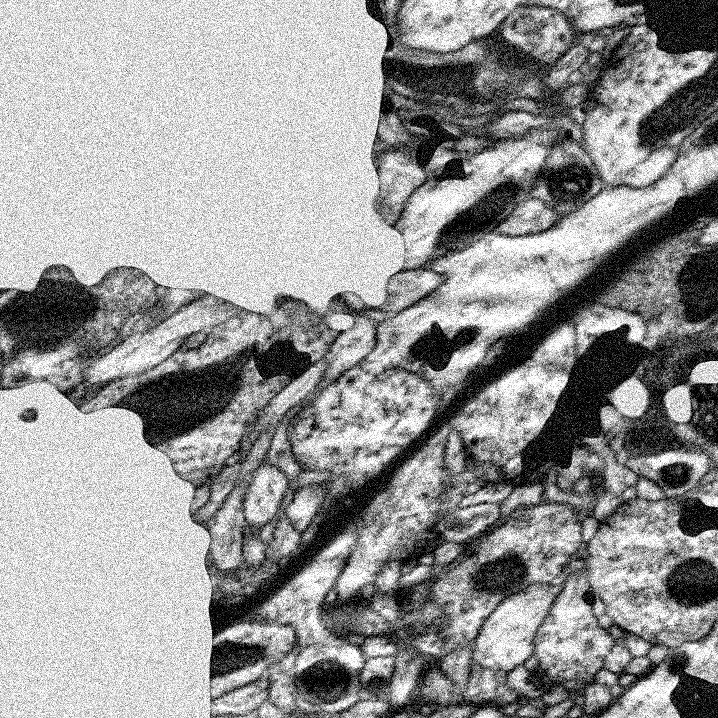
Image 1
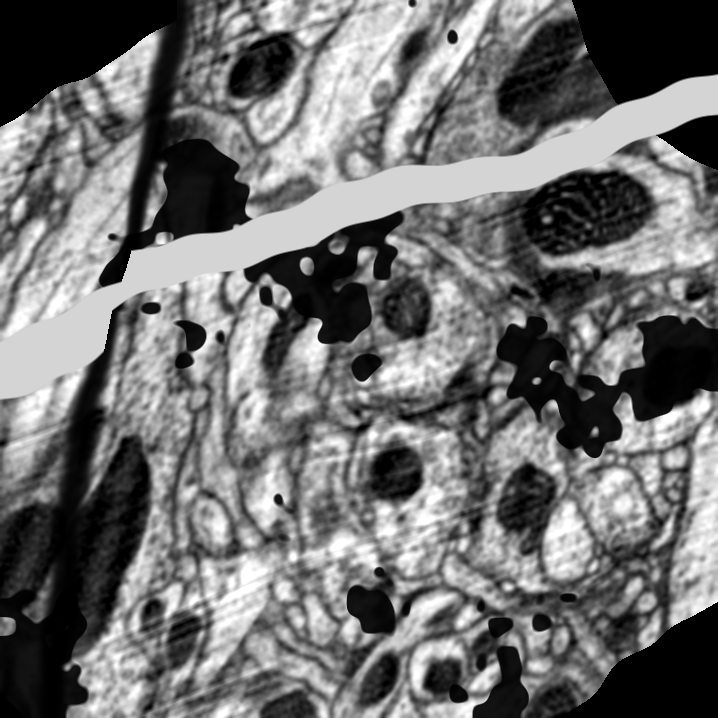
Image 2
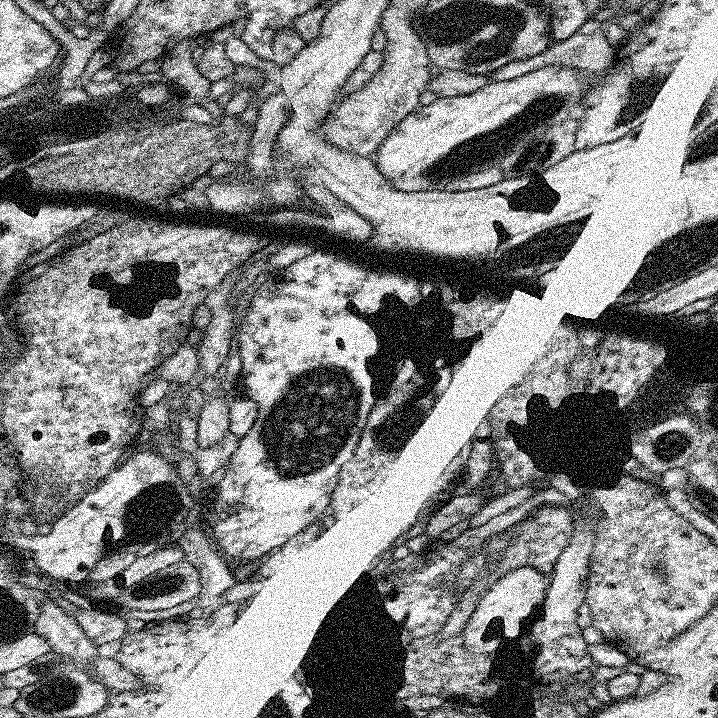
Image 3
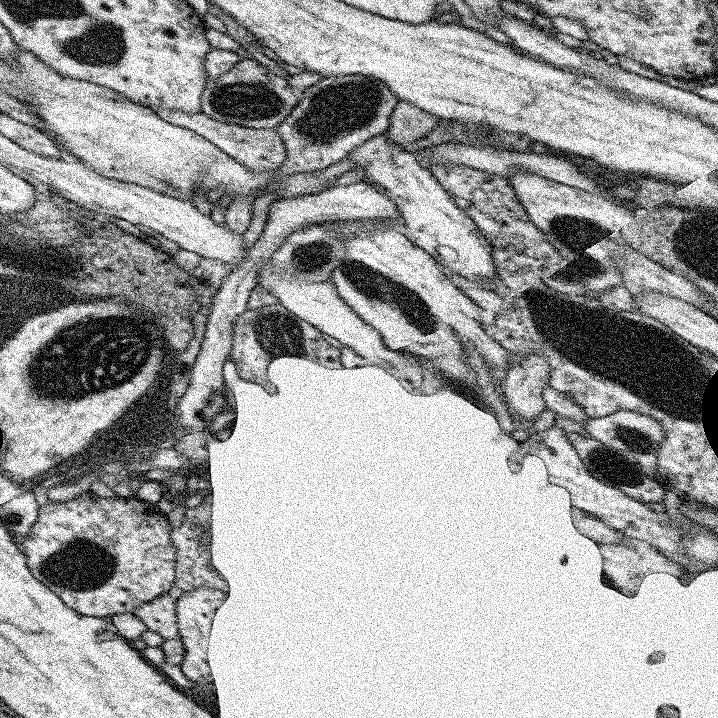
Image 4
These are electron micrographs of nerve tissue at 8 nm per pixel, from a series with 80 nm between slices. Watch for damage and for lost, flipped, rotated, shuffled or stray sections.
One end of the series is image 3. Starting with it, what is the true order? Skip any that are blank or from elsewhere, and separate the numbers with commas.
3, 1, 2, 4

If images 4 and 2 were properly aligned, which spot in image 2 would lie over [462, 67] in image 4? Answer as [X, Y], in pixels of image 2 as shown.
[118, 191]

